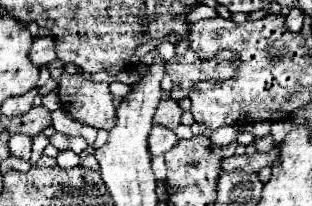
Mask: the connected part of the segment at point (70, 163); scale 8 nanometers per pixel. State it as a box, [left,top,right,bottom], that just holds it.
[55,151,79,169]

